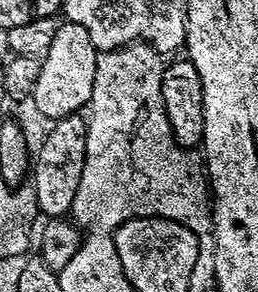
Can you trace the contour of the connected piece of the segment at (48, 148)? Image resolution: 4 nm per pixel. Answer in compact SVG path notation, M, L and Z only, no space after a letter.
M80 113L68 114L66 118L58 118L52 123L49 135L35 150L31 162L31 189L38 202L40 213L46 219L65 218L75 204L75 192L79 192L79 179L83 177L83 164L87 152L85 132L87 122Z

